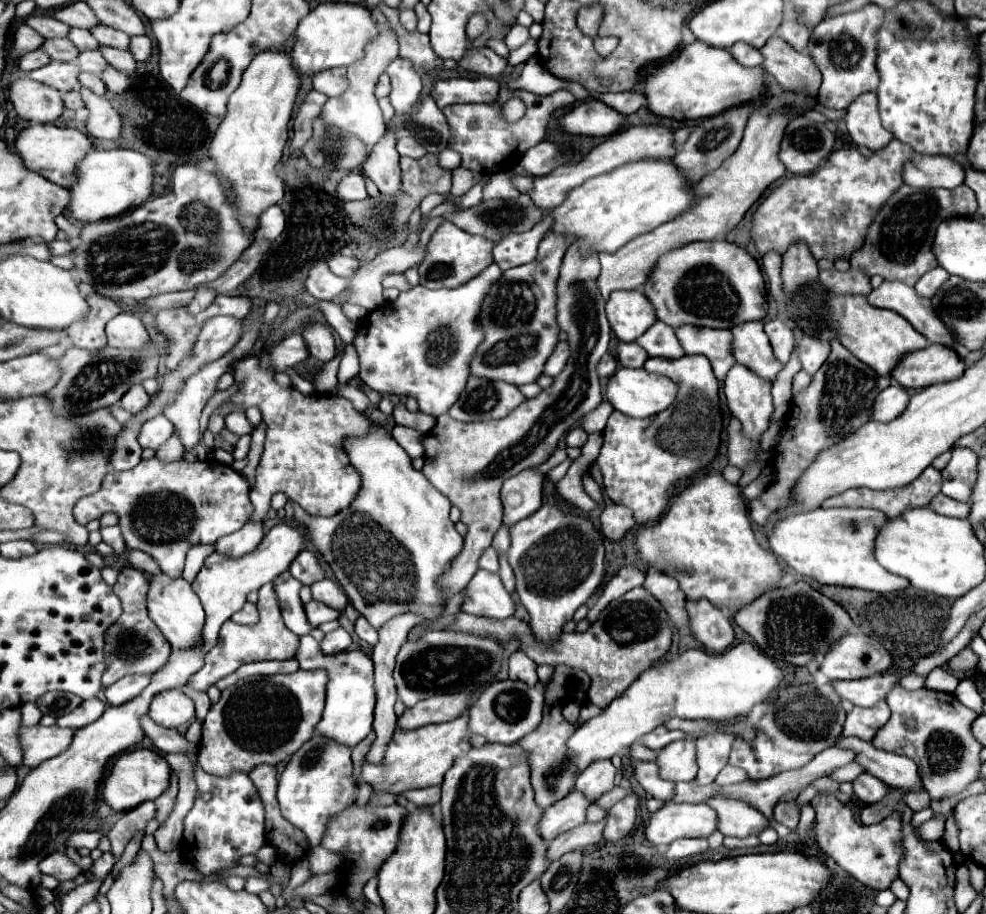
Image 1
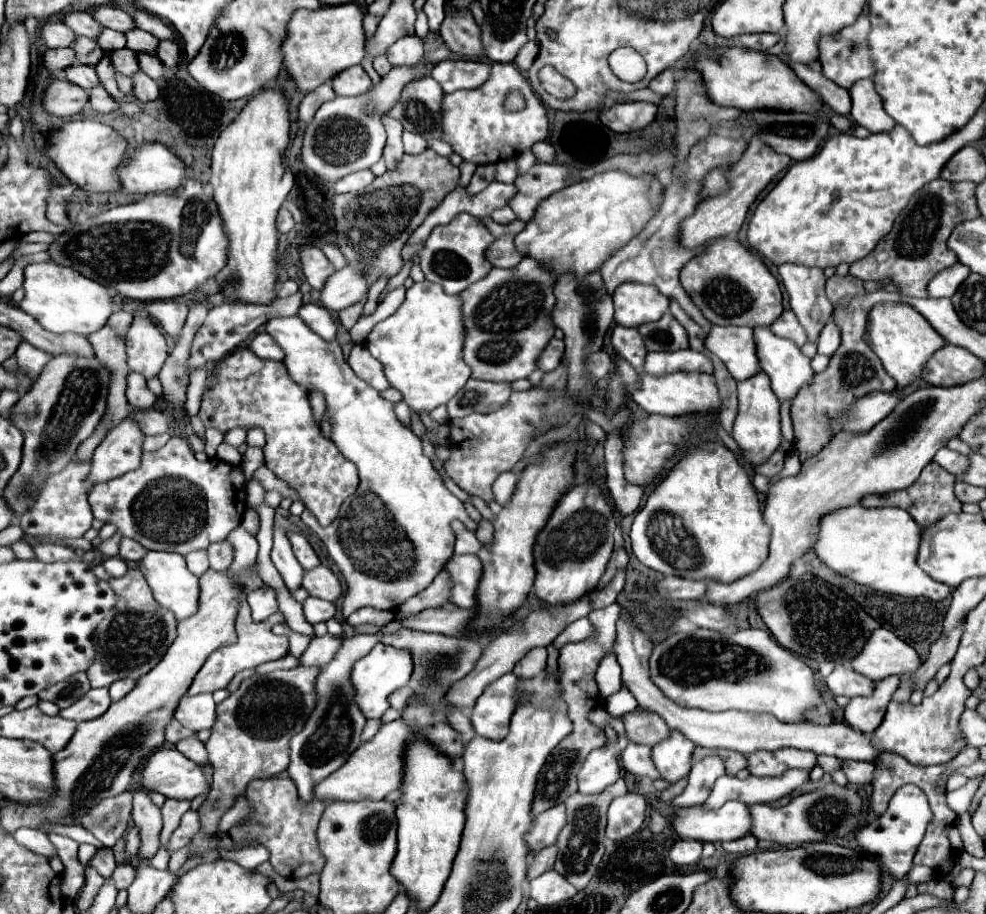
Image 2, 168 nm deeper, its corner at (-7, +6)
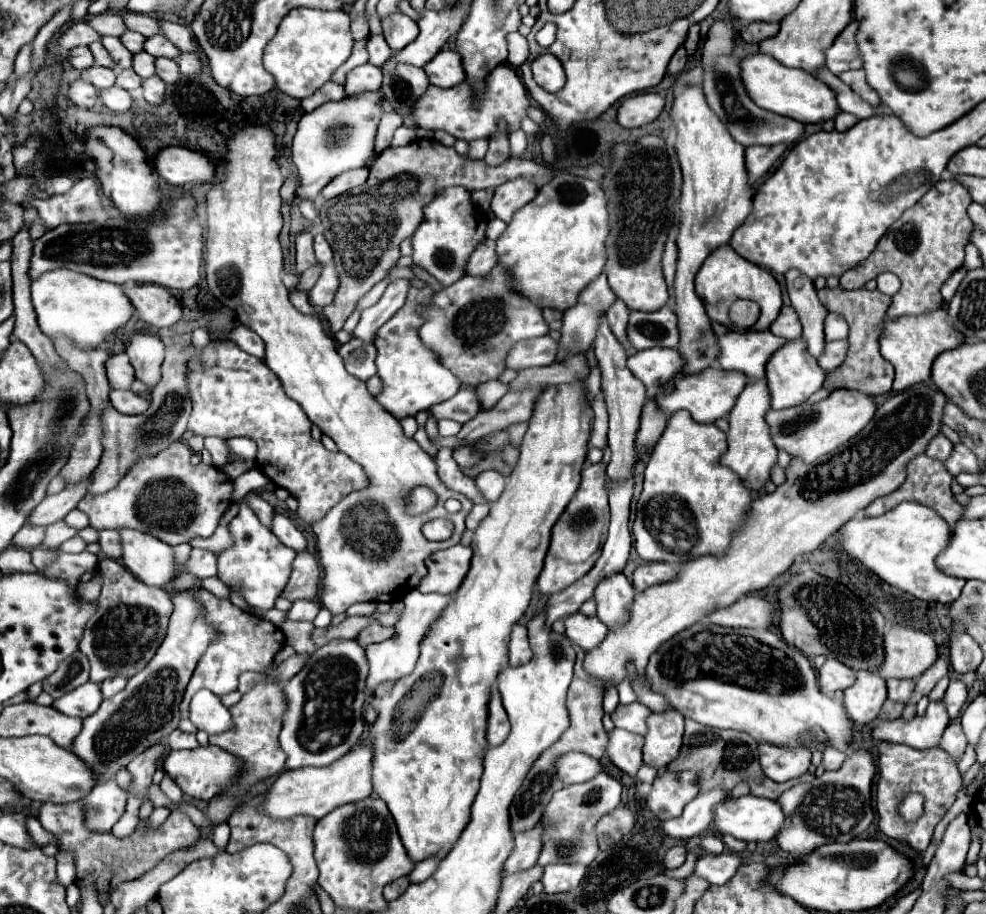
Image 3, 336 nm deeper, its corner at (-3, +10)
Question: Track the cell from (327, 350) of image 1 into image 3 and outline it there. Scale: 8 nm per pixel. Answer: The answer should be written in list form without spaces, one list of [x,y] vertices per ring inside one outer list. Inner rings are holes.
[[[292,289],[292,291],[290,291],[290,301],[292,301],[292,305],[294,305],[298,311],[302,311],[302,313],[316,313],[314,307],[308,303],[308,295],[302,293],[302,291],[298,291],[298,289]]]

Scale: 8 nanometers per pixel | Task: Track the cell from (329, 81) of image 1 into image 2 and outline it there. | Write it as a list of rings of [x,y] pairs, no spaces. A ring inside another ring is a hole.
[[[354,65],[350,69],[344,69],[338,73],[338,77],[332,77],[332,89],[336,95],[348,95],[348,97],[358,97],[370,89],[372,81],[366,75],[366,71],[360,65]]]

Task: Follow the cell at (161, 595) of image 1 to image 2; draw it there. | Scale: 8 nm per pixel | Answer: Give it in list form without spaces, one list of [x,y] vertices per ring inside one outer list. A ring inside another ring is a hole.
[[[148,551],[146,557],[138,563],[138,567],[144,573],[158,605],[162,605],[164,609],[170,609],[174,613],[176,621],[182,621],[182,619],[190,617],[190,613],[194,613],[194,609],[198,609],[198,577],[188,571],[186,561],[184,561],[182,555]]]

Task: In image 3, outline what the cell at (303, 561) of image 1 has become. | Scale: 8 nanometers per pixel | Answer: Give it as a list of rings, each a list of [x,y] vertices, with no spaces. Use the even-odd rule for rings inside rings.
[[[274,513],[274,521],[272,521],[272,533],[274,535],[278,535],[278,539],[284,543],[284,545],[288,545],[288,547],[292,547],[294,551],[304,551],[306,549],[306,539],[304,539],[304,535],[294,527],[294,523],[288,519],[288,517],[284,517],[284,515],[280,515],[280,513]]]

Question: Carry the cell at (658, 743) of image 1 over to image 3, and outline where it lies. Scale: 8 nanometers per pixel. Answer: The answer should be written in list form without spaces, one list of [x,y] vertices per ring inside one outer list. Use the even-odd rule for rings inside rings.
[[[618,703],[616,711],[612,713],[612,721],[616,727],[644,735],[646,733],[646,717],[650,715],[650,709],[646,709],[646,705],[642,703],[630,703],[630,705],[622,705]]]

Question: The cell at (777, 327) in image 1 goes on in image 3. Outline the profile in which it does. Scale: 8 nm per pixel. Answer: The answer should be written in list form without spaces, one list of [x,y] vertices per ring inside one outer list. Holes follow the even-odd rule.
[[[784,305],[778,319],[772,323],[770,331],[778,337],[786,337],[786,339],[798,339],[802,335],[802,327],[798,321],[798,315],[794,313],[794,309],[790,305]]]

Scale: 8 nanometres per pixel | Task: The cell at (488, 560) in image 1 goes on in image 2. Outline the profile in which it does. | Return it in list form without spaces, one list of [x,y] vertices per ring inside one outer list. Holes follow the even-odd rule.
[[[482,519],[482,523],[478,525],[478,531],[476,531],[476,537],[478,537],[484,545],[488,545],[488,543],[494,539],[494,527],[492,527],[492,523]]]

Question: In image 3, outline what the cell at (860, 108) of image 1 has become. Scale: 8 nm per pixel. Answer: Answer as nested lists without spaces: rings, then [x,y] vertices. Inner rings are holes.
[[[856,69],[856,71],[846,71],[846,73],[840,73],[838,75],[840,81],[844,81],[846,85],[852,87],[852,91],[856,91],[862,99],[866,99],[870,105],[880,105],[880,97],[878,93],[866,83],[866,77],[864,77],[864,69]]]

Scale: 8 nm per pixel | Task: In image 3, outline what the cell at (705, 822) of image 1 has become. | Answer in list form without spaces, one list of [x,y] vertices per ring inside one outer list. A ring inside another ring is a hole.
[[[744,795],[744,797],[730,797],[726,803],[720,803],[716,807],[716,827],[722,831],[722,833],[728,833],[728,835],[734,835],[736,839],[742,839],[742,841],[770,841],[778,835],[778,829],[782,827],[782,821],[784,821],[784,813],[782,813],[782,807],[778,805],[778,801],[772,801],[772,799],[762,799],[762,797],[754,797],[754,795]]]

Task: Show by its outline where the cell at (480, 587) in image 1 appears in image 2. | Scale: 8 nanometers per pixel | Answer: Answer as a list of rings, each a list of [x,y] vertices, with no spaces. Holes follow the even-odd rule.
[[[454,555],[444,569],[452,575],[450,601],[458,607],[476,607],[478,579],[482,579],[482,561],[476,555]]]

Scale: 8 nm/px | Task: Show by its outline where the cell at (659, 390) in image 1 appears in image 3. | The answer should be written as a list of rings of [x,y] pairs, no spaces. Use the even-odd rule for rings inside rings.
[[[708,367],[702,373],[674,377],[674,391],[668,395],[658,395],[658,405],[666,413],[674,413],[686,409],[694,421],[698,423],[714,423],[716,419],[730,413],[738,393],[746,387],[748,377],[742,371],[726,371],[720,367]]]

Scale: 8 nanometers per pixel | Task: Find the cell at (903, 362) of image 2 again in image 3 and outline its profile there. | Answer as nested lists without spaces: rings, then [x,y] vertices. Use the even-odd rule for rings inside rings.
[[[944,309],[932,311],[928,315],[908,315],[908,317],[900,317],[896,321],[888,321],[884,323],[884,335],[880,337],[880,351],[882,357],[886,361],[890,361],[896,369],[896,379],[894,379],[894,391],[904,391],[910,385],[916,383],[924,383],[930,379],[930,371],[932,371],[932,363],[934,359],[950,349],[956,349],[958,345],[962,345],[966,339],[962,333],[958,333],[950,321],[948,321],[948,313]]]

